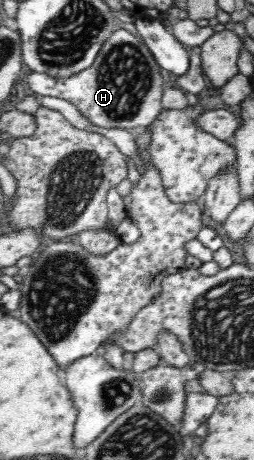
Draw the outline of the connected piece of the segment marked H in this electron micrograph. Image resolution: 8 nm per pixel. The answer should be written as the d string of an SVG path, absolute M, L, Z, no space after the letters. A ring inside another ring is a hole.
M124 29L115 30L104 42L96 60L86 70L65 79L54 79L46 74L31 72L28 84L36 95L62 98L76 106L76 109L88 119L90 125L98 128L141 129L150 126L164 109L162 97L167 84L160 74L160 66L138 35L132 35Z

